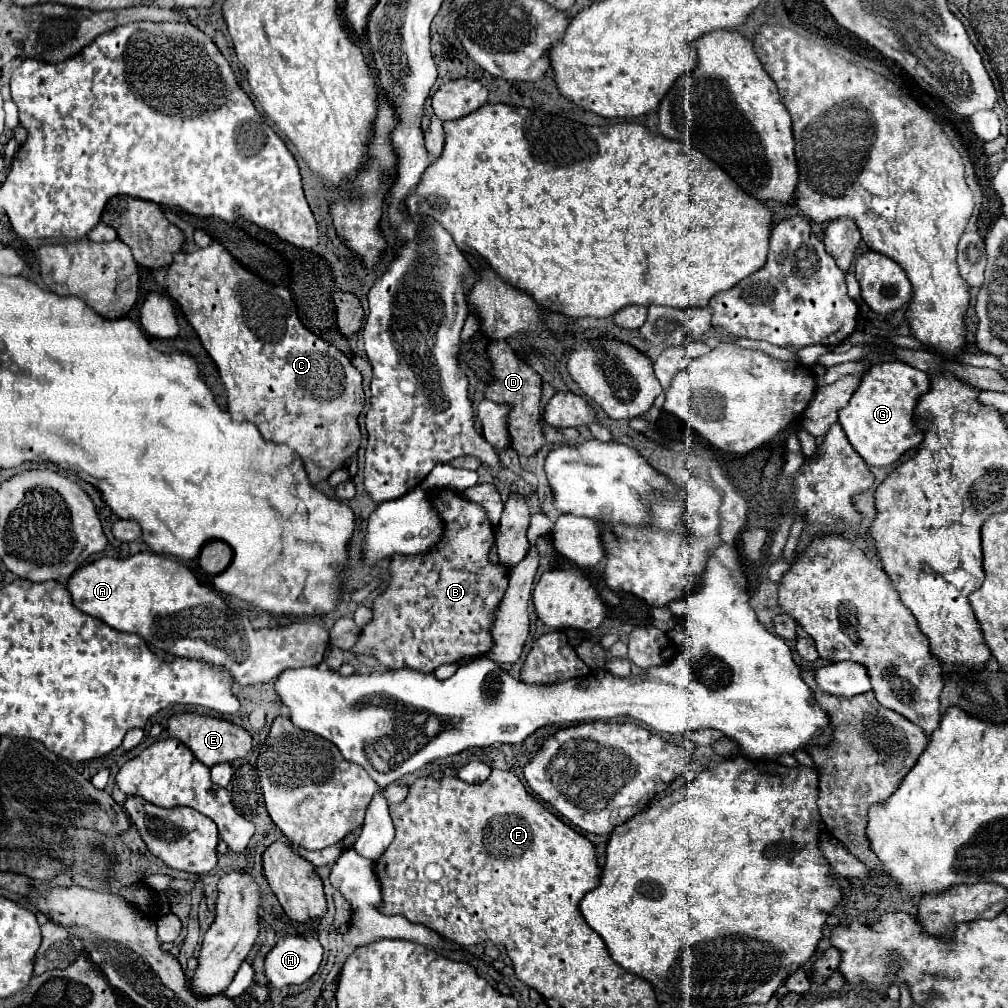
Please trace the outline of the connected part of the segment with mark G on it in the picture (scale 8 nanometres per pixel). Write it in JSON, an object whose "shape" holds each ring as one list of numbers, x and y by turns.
{"shape":[[899,360,875,364,861,378,851,402,839,410,839,424,867,466,889,466,909,448,921,444,923,432,915,426,913,414,919,396,929,392,929,388,931,380,925,372]]}

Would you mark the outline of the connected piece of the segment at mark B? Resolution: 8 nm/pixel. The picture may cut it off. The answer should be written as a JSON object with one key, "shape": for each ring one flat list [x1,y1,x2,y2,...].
{"shape":[[433,490,431,500,445,522,443,540,423,556,393,556,391,584,373,602,373,620,361,630,351,654,375,656,385,668,417,668,433,672,441,664,457,664,469,658,481,658,493,648,491,624,507,590,507,568,489,562,489,550,495,542,493,526,477,504,461,498,453,490]]}

